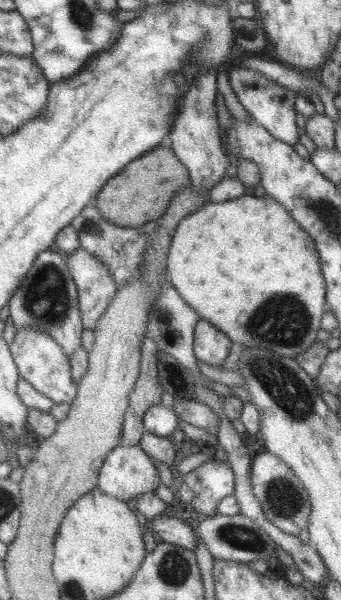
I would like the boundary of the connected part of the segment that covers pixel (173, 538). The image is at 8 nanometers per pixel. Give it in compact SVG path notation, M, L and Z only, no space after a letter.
M165 513L148 519L148 523L157 541L195 550L198 541L190 522L187 524L182 518Z

